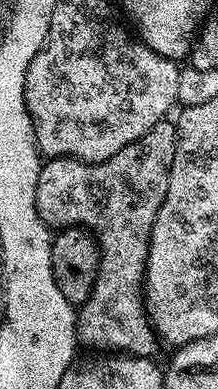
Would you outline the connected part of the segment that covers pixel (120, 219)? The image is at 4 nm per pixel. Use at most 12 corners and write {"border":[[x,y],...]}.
{"border":[[159,120],[97,164],[40,165],[49,229],[100,247],[76,335],[155,357],[144,311],[148,243],[176,125]]}

